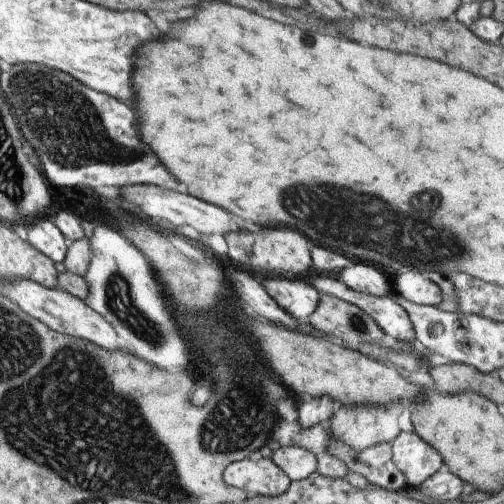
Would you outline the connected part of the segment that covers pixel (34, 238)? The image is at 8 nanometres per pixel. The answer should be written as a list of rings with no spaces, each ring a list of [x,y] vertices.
[[[38,216],[22,224],[27,233],[27,241],[37,252],[47,256],[55,264],[62,262],[67,250],[67,240],[49,217]]]

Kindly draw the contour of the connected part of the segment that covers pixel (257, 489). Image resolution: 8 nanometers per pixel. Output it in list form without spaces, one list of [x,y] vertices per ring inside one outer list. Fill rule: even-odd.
[[[249,456],[230,463],[222,480],[231,487],[243,490],[247,496],[277,497],[287,491],[290,481],[270,458]]]

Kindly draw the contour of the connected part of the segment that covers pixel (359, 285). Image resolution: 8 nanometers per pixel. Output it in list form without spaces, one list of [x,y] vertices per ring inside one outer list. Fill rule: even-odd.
[[[354,261],[353,266],[347,266],[339,272],[341,280],[347,288],[361,292],[361,294],[371,294],[371,296],[385,297],[389,290],[389,281],[369,263]]]

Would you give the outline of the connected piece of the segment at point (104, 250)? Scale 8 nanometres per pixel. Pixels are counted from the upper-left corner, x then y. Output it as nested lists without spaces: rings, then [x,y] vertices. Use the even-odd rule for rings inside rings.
[[[107,224],[94,225],[88,242],[90,261],[82,275],[87,286],[83,304],[111,324],[123,348],[133,356],[139,356],[159,369],[181,370],[189,360],[187,346],[169,318],[163,288],[153,276],[145,256]]]

